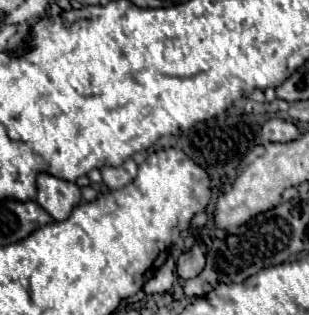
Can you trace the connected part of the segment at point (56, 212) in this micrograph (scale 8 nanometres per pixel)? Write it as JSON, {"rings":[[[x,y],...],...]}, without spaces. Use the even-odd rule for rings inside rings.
{"rings":[[[41,173],[37,179],[37,203],[55,221],[65,221],[71,211],[81,203],[81,189],[75,183]]]}

